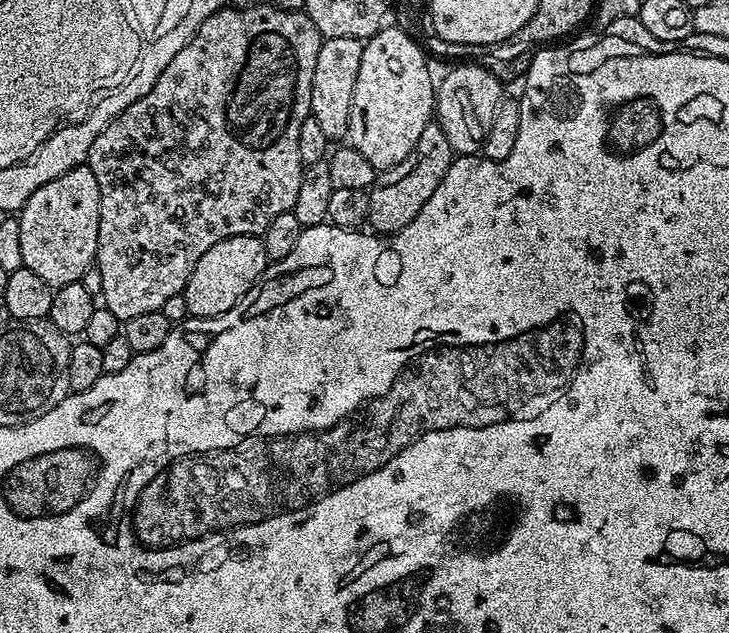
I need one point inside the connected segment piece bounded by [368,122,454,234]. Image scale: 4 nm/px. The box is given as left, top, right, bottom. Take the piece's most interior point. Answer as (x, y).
(394, 199)

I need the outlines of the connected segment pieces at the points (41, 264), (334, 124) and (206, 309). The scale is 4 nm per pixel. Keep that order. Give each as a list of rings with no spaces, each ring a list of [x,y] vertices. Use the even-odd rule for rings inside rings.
[[[87,164],[66,170],[62,178],[38,186],[18,213],[24,267],[34,270],[52,289],[83,281],[88,268],[96,262],[100,191],[98,178]]]
[[[358,38],[321,39],[318,62],[314,62],[314,82],[310,86],[310,115],[330,142],[340,142],[347,137],[350,102],[354,102],[354,82],[358,82],[358,66],[362,66],[364,46],[365,41]]]
[[[235,236],[210,246],[210,250],[198,258],[198,266],[194,266],[182,293],[189,317],[226,314],[226,310],[234,307],[258,283],[269,263],[266,246],[260,236]]]

